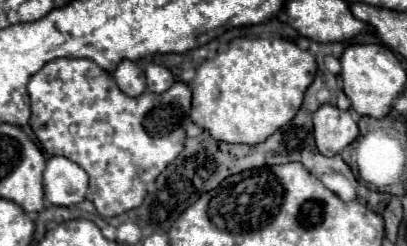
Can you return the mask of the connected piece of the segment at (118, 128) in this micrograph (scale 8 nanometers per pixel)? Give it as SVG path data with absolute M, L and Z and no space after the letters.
M56 59L44 65L28 83L32 101L30 125L48 155L62 155L78 163L90 177L92 203L102 217L114 217L138 207L144 201L146 185L152 183L184 149L184 121L190 111L190 89L186 83L174 83L166 93L126 97L114 83L114 77L98 69L90 59Z

